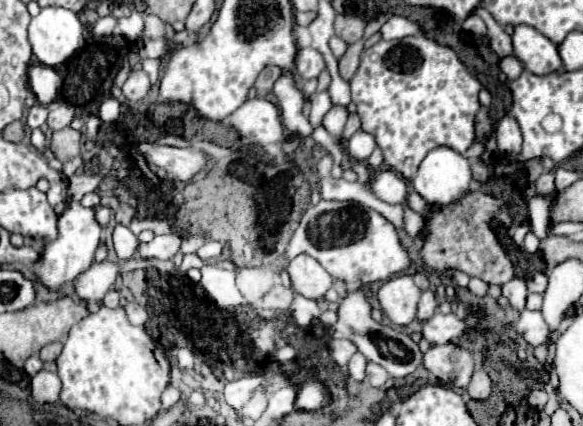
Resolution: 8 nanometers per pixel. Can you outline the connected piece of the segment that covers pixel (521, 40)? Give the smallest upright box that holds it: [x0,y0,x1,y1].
[513,24,563,76]

